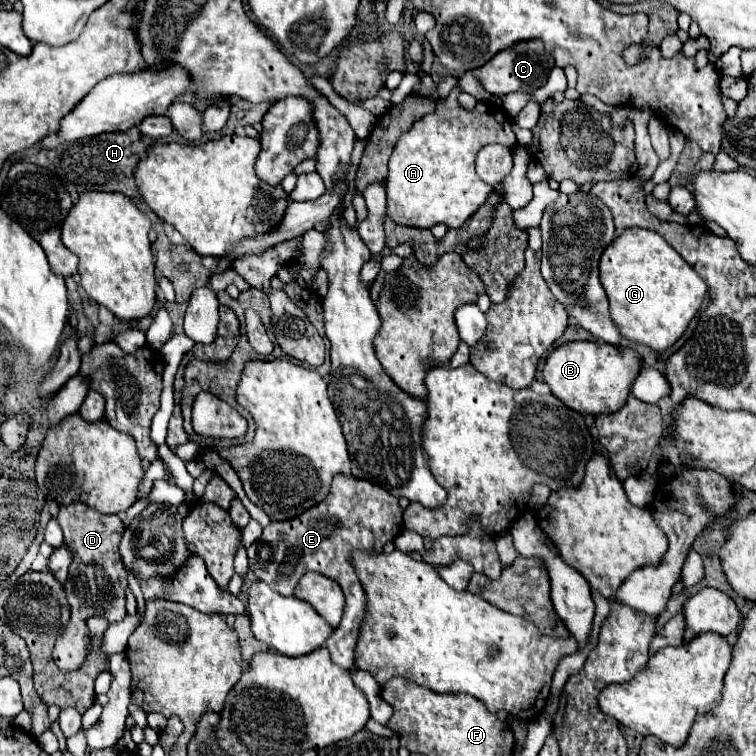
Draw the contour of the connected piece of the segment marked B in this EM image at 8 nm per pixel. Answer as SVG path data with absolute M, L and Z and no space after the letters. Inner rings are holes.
M570 341L556 347L544 363L542 377L552 395L582 415L618 411L630 393L632 381L640 371L638 353L630 347L616 347L598 341Z

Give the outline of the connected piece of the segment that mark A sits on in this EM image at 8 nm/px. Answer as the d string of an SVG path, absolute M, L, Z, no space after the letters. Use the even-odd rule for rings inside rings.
M454 87L446 99L438 99L436 111L418 119L410 131L406 131L390 157L390 171L386 179L386 193L388 193L388 209L386 215L408 227L422 227L430 229L436 223L444 223L446 227L462 227L462 223L478 211L486 203L486 199L494 193L494 187L478 179L474 171L474 157L482 145L500 143L500 145L516 145L516 137L510 125L510 119L504 115L502 109L496 109L488 103L478 103L472 111L466 111L458 105L460 89Z

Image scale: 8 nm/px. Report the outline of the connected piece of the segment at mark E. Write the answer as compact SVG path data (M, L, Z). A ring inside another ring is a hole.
M336 475L332 481L330 495L304 511L302 515L288 521L274 521L264 527L262 537L256 541L256 549L248 549L252 573L276 589L280 595L292 595L300 577L308 571L322 573L334 579L344 591L345 605L338 629L328 637L328 649L332 661L344 669L354 665L354 647L358 631L366 615L366 591L358 575L354 575L352 553L370 551L380 553L382 547L402 531L402 509L398 499L378 485L352 475Z

